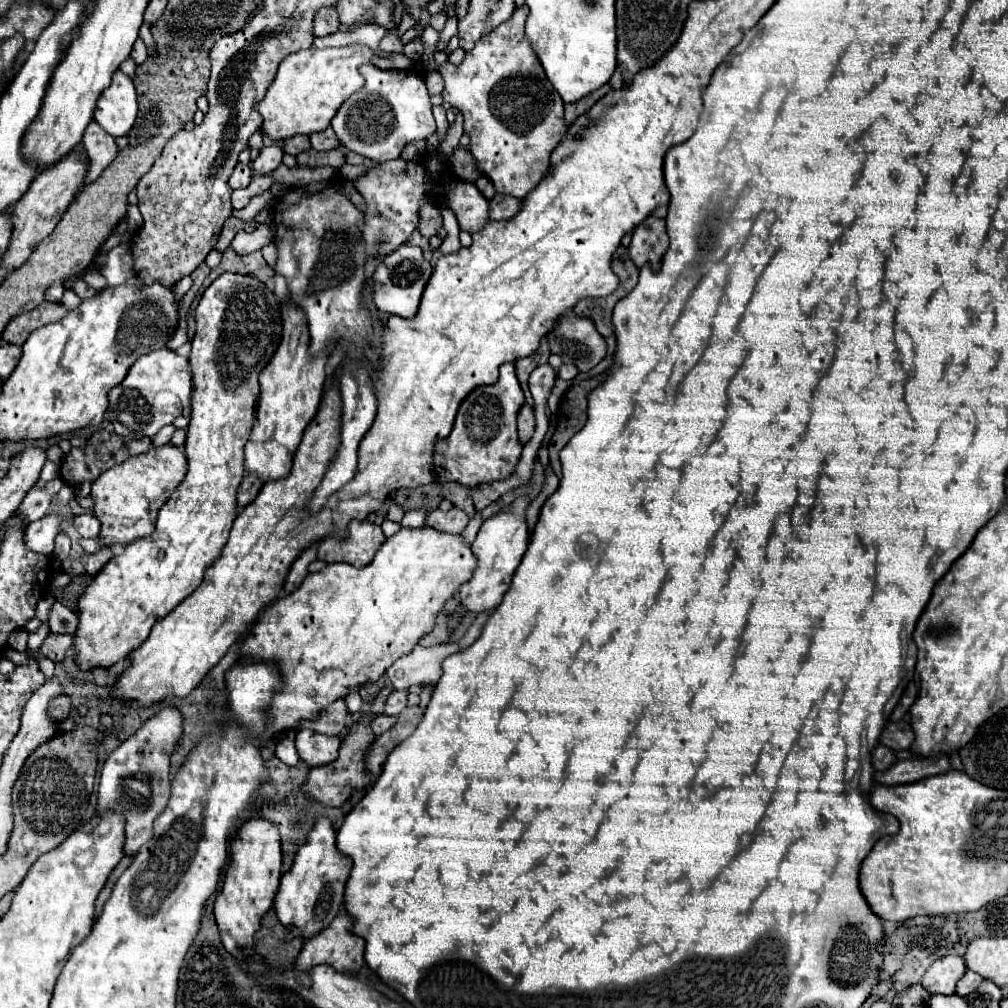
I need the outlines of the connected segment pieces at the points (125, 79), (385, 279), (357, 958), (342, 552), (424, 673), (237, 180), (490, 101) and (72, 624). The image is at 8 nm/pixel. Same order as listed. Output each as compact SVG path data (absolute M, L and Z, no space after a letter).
M120 70L114 72L110 88L102 92L98 98L94 120L114 138L126 136L134 126L138 114L136 90L130 76L122 74Z
M402 244L400 248L396 248L392 254L386 256L384 262L396 262L396 266L386 266L380 264L374 272L374 304L380 312L386 314L396 314L402 318L414 318L414 314L418 312L420 306L420 298L422 292L428 284L428 278L432 274L432 266L430 262L424 260L422 250L418 246L410 246L410 244Z
M342 912L322 934L308 938L296 960L298 974L310 970L316 964L330 964L338 972L358 972L364 964L366 942L352 934L354 920Z
M352 520L344 538L330 536L318 546L318 560L324 562L350 562L354 566L368 564L382 542L386 540L382 528L368 520Z
M456 642L438 644L432 648L424 648L418 644L410 654L398 658L386 670L386 676L396 690L406 690L414 684L436 684L442 676L442 660L458 650L460 648Z
M236 164L228 184L232 190L238 190L238 188L246 188L250 184L250 176L252 176L252 168L250 166L244 166L244 164Z
M526 6L516 8L514 14L504 24L494 28L470 52L466 52L462 64L454 66L446 62L440 68L440 74L444 78L442 98L444 102L456 106L464 116L464 132L470 136L470 152L474 156L476 168L490 178L496 192L512 194L516 198L526 196L544 178L550 154L566 132L564 108L562 108L564 102L558 96L558 92L550 86L536 54L532 52L524 36L526 16L528 16Z
M56 602L50 610L50 630L52 632L62 632L62 634L74 634L76 632L76 626L78 626L78 616L62 606L60 602Z

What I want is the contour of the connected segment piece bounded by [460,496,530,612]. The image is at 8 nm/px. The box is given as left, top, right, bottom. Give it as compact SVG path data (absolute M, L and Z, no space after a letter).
M518 496L506 510L484 520L472 544L472 550L478 558L478 566L474 570L474 576L460 586L460 602L470 612L488 612L496 608L502 602L506 590L510 588L512 576L528 548L528 522L526 522L528 506L530 506L530 498Z

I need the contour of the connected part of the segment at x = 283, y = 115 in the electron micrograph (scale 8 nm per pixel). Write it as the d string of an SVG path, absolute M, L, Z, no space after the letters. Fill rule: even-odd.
M348 44L342 48L326 50L302 50L286 56L280 62L278 74L270 84L264 100L256 104L262 114L262 132L274 140L284 140L294 134L312 134L322 132L330 126L330 120L350 94L362 90L364 78L358 68L362 64L374 64L374 58L380 56L380 50L372 50L364 44Z

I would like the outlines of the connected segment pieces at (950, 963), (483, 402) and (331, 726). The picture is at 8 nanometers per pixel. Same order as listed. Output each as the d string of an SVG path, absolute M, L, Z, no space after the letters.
M944 956L936 960L928 972L922 978L922 986L932 992L932 994L954 994L956 992L956 982L962 978L966 972L964 958L960 956Z
M514 362L500 366L496 384L478 386L460 404L454 428L448 438L436 442L434 472L440 480L454 480L470 488L480 482L510 478L522 454L522 442L516 432L516 414L524 404L524 394L514 374Z
M340 698L340 700L332 702L326 710L322 710L320 716L314 722L312 720L300 720L296 730L310 728L314 732L322 732L322 734L328 734L328 736L340 736L346 728L346 720L348 720L346 702Z

